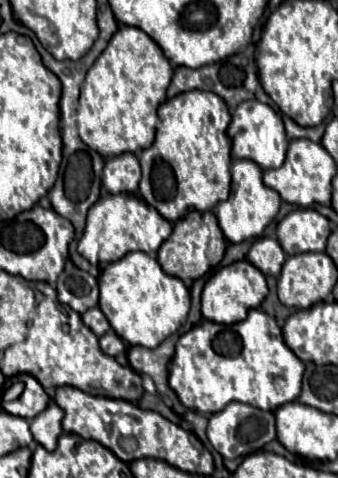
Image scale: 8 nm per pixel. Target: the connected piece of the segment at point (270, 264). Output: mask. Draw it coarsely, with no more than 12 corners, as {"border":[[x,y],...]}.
{"border":[[257,239],[247,261],[279,277],[285,253],[275,239]]}

